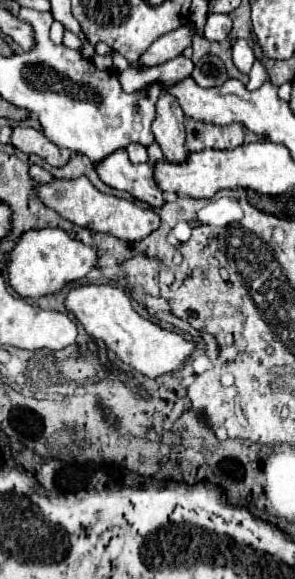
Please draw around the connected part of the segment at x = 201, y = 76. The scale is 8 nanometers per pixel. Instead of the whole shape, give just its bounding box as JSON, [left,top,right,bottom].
[192,55,228,87]

